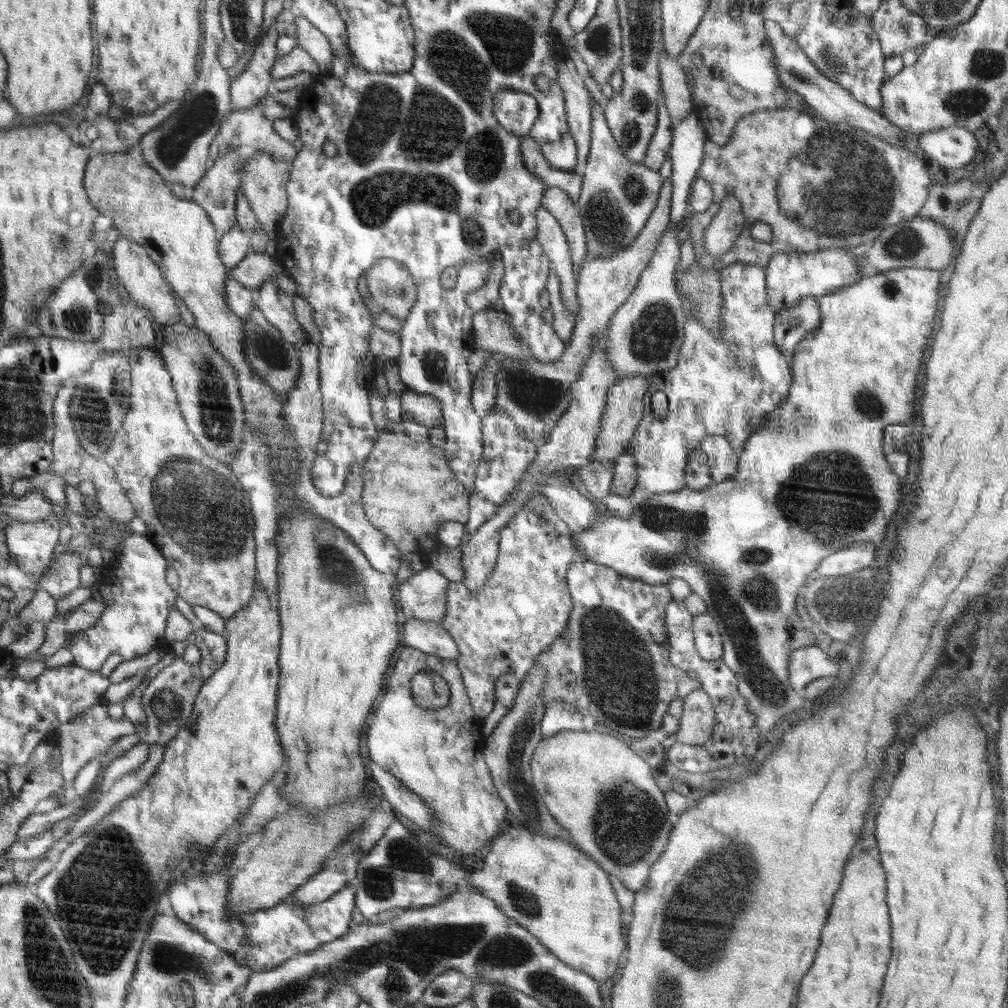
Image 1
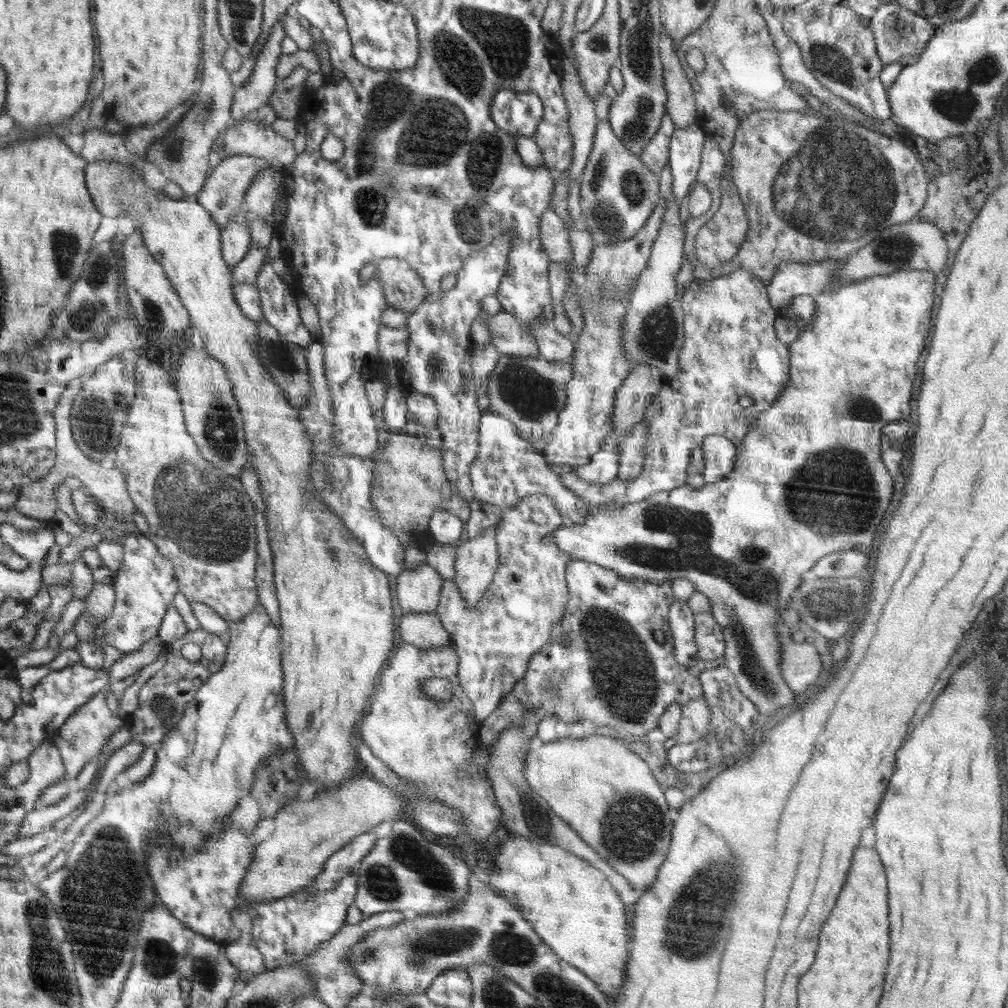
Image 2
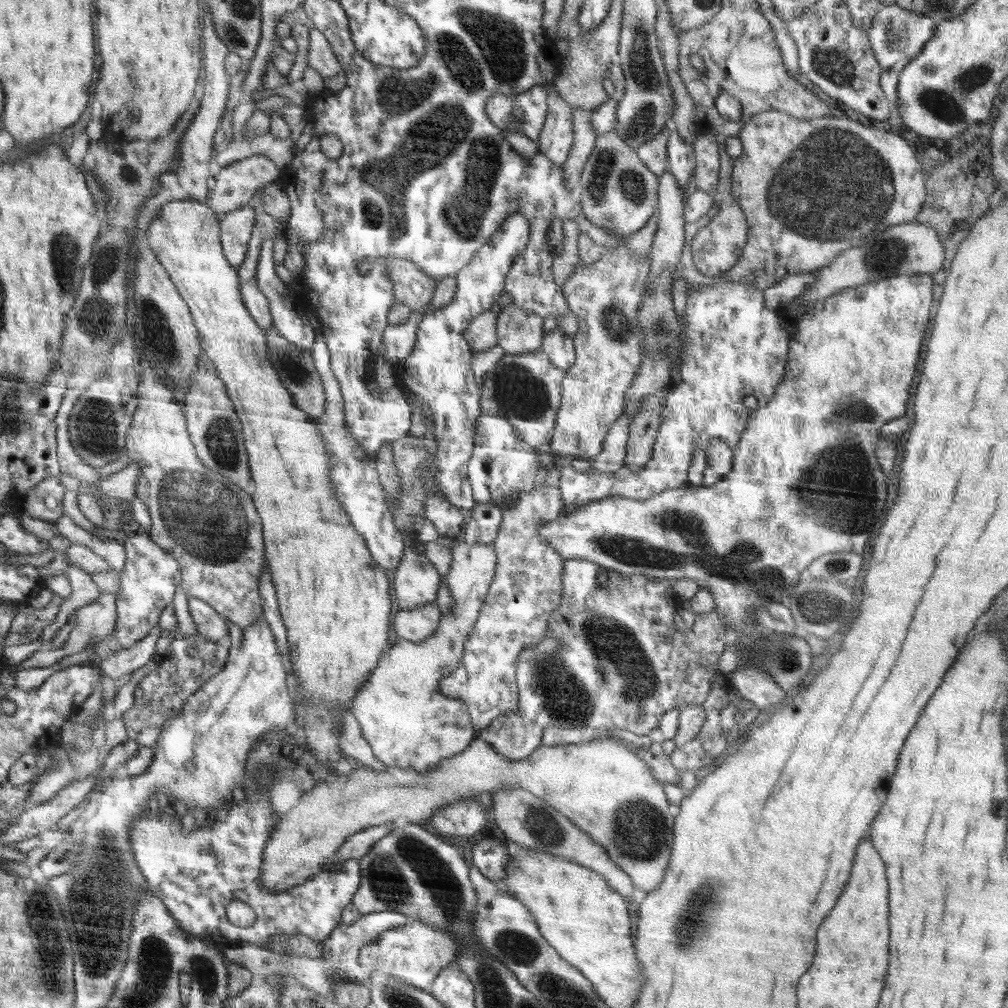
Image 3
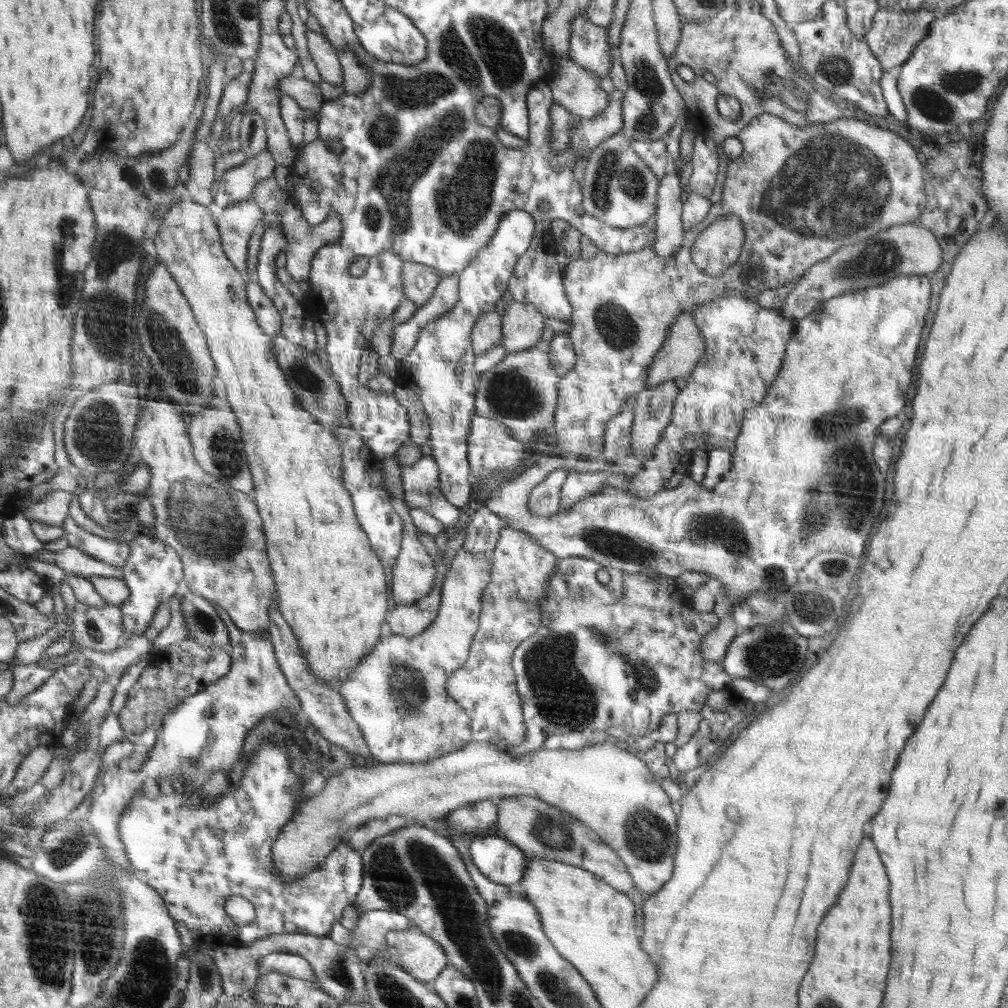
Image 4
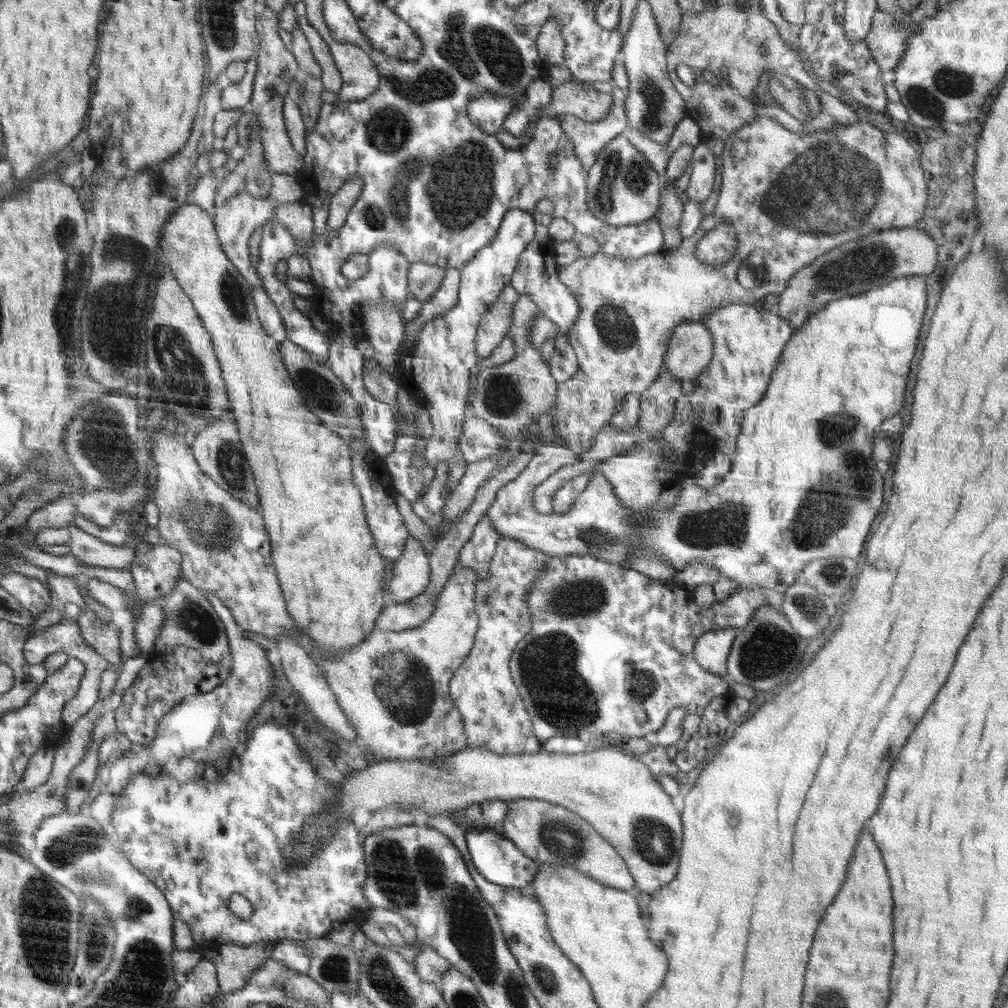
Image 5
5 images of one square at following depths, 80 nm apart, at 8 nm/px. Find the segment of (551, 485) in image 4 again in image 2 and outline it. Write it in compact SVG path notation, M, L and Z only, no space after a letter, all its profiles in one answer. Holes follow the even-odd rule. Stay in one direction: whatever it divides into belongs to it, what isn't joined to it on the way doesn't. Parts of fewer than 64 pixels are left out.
M540 494L526 496L515 502L512 508L507 508L495 530L498 569L477 604L469 607L462 598L458 585L452 579L443 580L437 615L442 626L449 632L458 655L457 684L438 678L420 681L420 687L429 699L436 703L446 703L456 692L465 695L471 700L472 713L480 724L497 710L502 696L510 692L516 681L526 674L530 658L548 644L552 627L559 623L569 601L565 573L572 556L560 550L553 537L553 532L561 528L564 522L558 509L554 509L554 501L550 497Z

